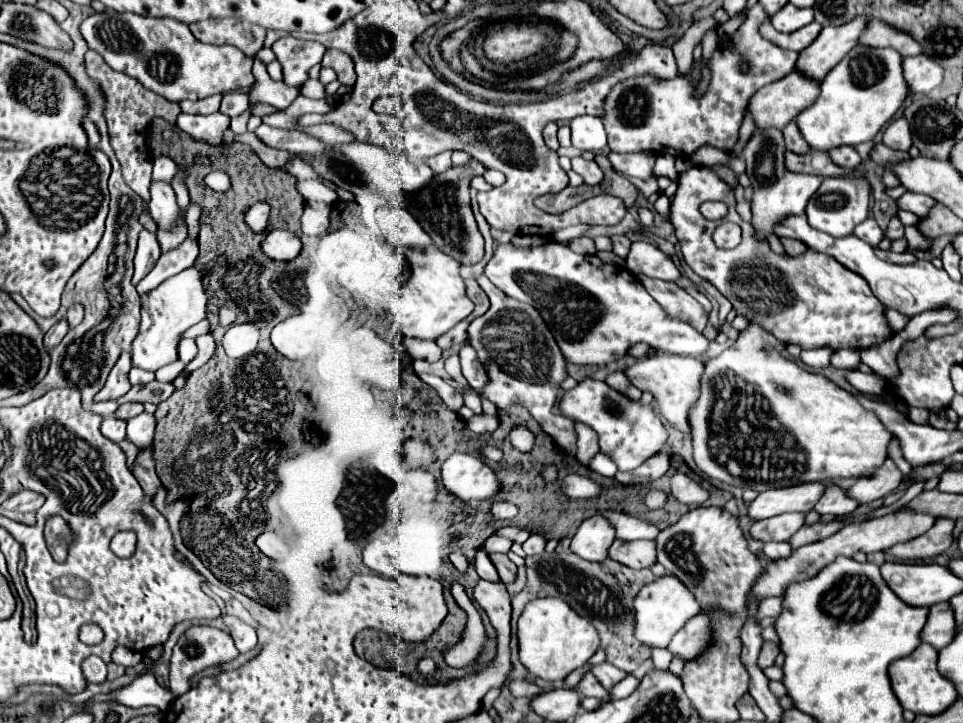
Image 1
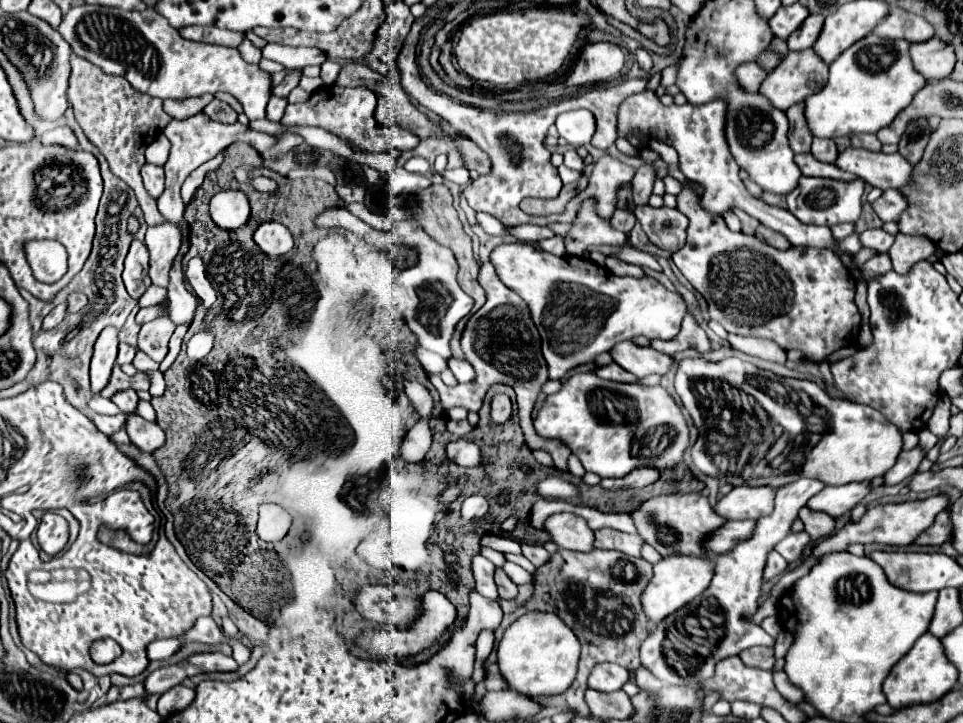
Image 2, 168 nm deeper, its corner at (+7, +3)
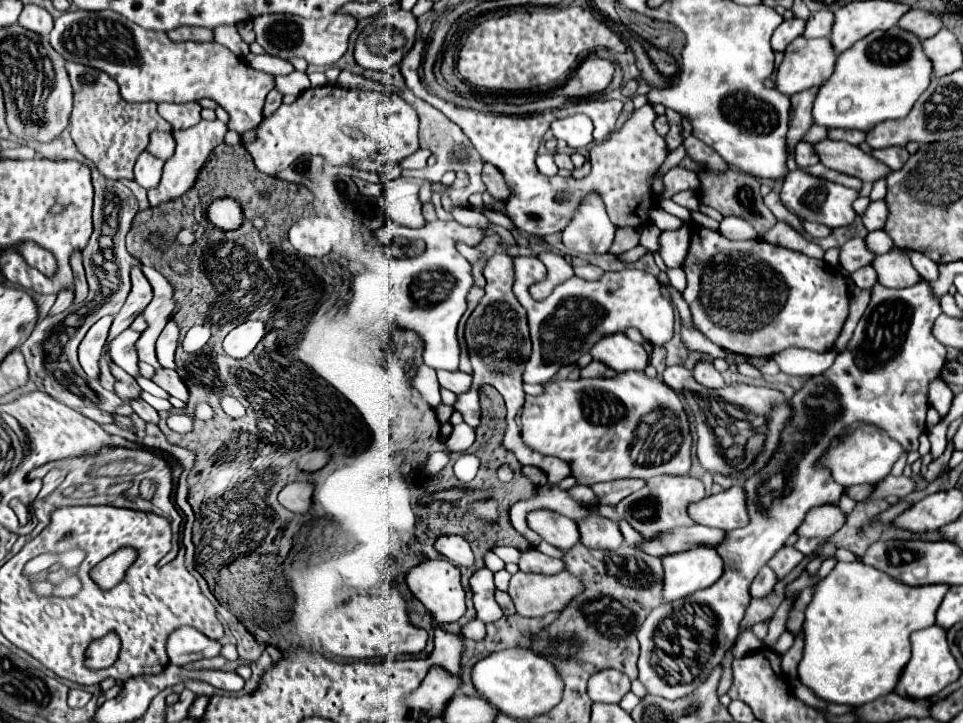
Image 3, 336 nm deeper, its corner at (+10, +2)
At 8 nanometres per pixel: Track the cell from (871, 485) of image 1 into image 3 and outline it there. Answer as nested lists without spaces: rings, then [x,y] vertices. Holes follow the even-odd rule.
[[[815,507],[815,511],[807,513],[807,519],[797,529],[797,535],[827,541],[835,531],[843,527],[843,523],[845,517],[839,507]]]

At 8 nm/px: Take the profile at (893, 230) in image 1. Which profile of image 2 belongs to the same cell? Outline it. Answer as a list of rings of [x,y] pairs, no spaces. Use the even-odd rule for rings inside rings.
[[[870,228],[860,234],[860,240],[862,240],[862,246],[876,248],[878,252],[888,252],[894,242],[894,236],[888,234],[884,228]]]

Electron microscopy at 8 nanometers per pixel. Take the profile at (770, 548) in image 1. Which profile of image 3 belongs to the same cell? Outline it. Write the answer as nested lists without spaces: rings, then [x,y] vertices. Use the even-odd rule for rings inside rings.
[[[763,567],[763,569],[759,571],[759,575],[755,577],[755,581],[751,583],[749,593],[751,593],[751,597],[755,597],[755,599],[763,599],[763,597],[767,597],[767,595],[773,591],[775,583],[777,583],[777,579],[775,579],[775,575],[771,575],[771,569],[769,569],[769,567]]]

